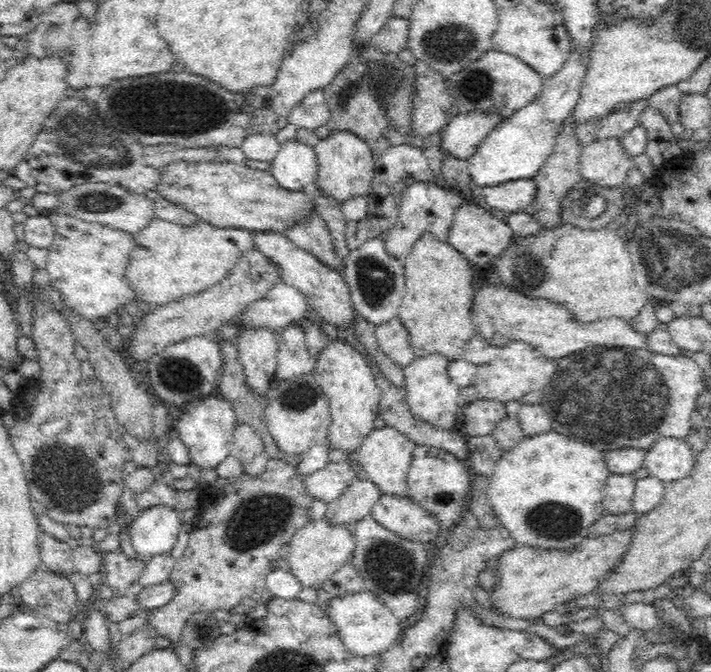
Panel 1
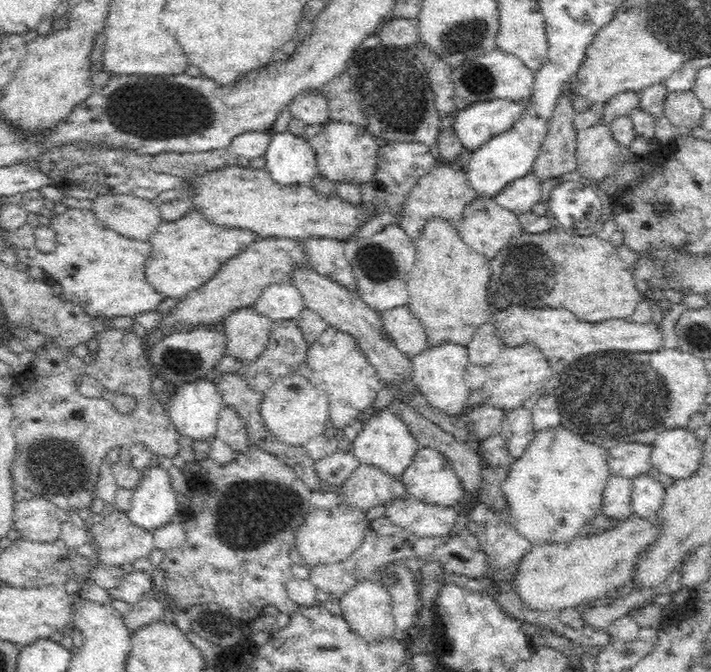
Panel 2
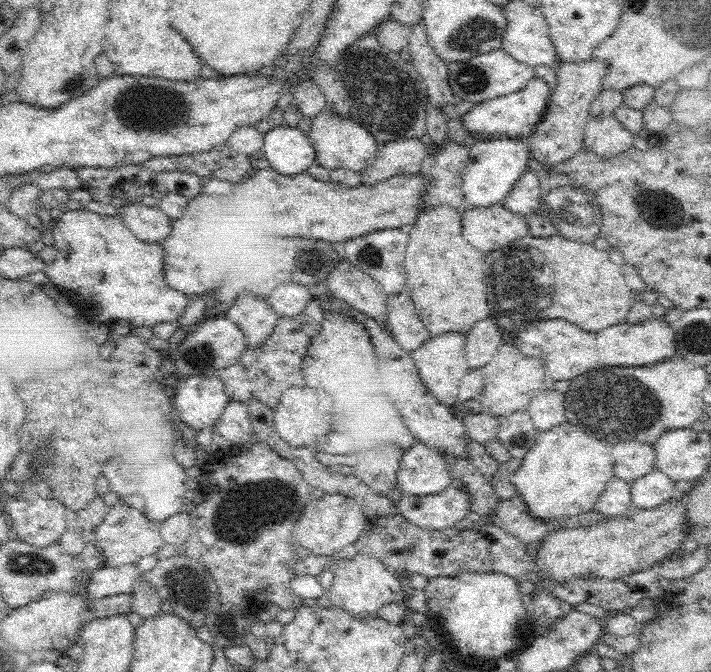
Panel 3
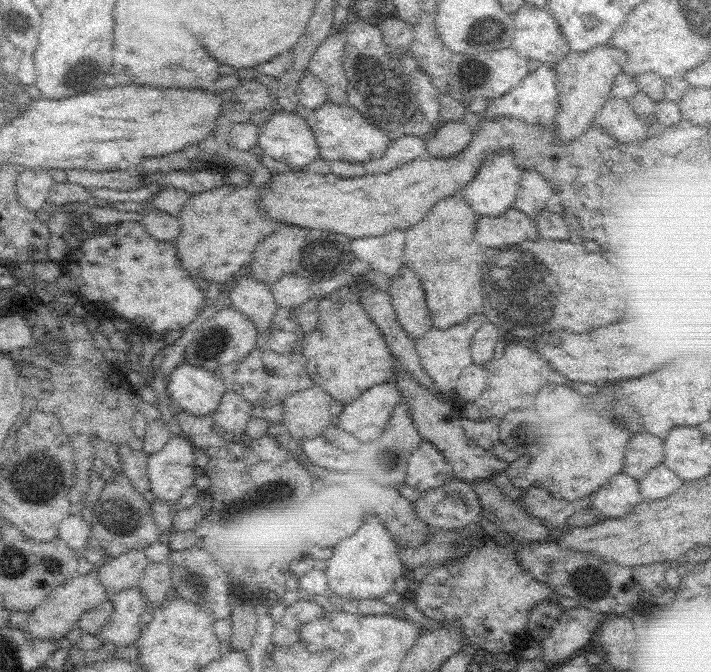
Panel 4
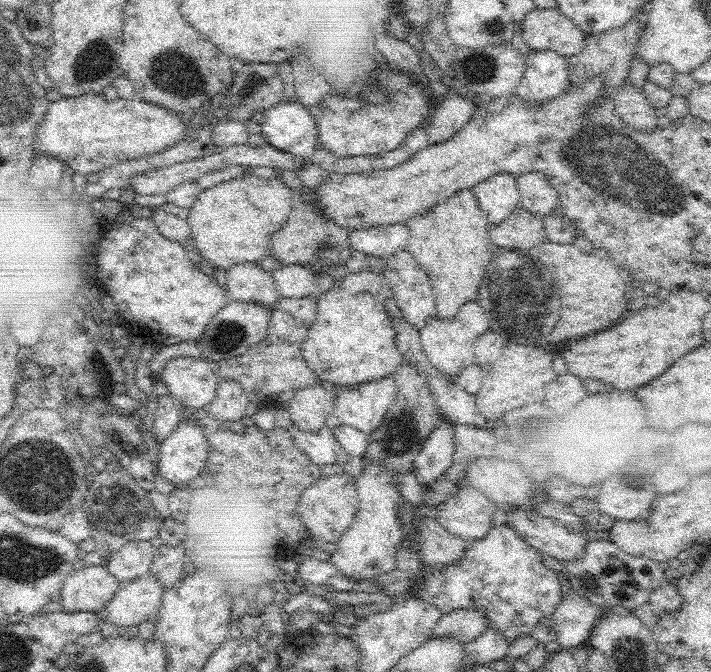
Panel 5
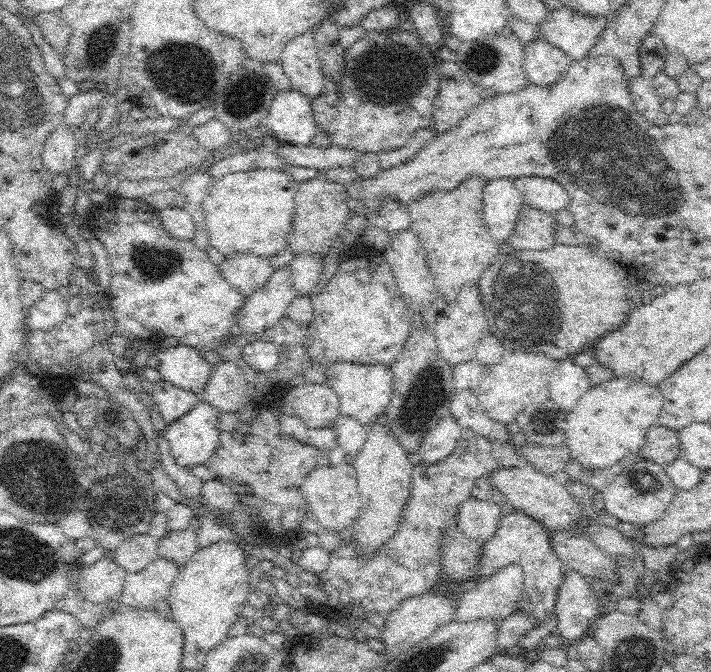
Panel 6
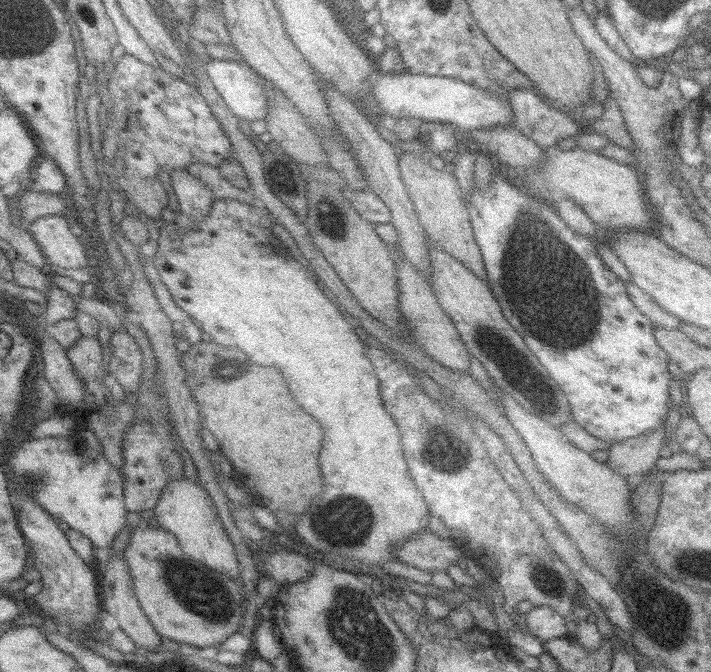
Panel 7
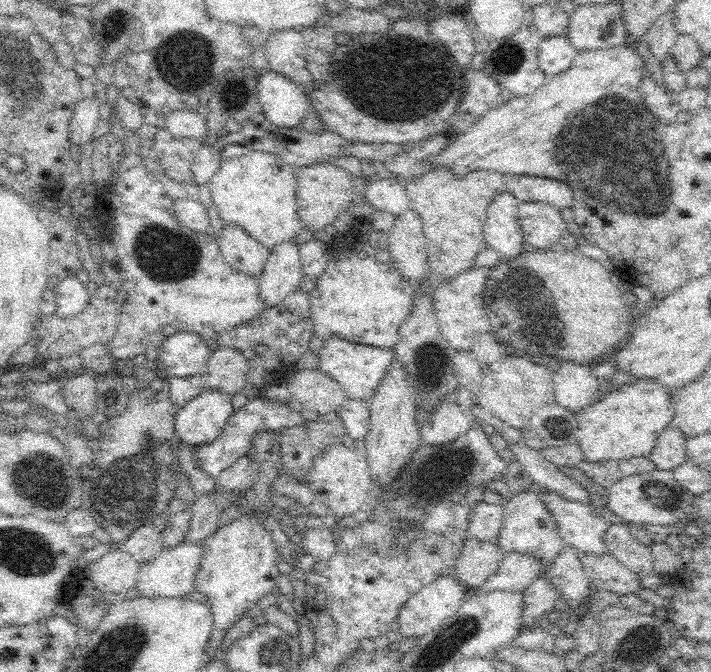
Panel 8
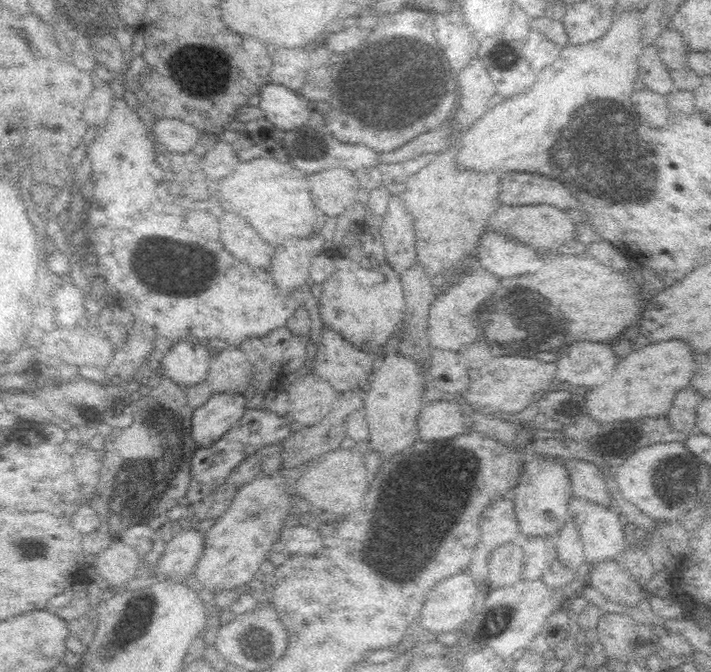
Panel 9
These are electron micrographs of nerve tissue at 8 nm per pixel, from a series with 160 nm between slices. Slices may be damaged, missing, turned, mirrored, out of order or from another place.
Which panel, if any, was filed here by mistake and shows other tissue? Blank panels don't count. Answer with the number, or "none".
7

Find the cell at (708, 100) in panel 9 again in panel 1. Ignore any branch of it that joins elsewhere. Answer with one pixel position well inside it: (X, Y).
(697, 110)

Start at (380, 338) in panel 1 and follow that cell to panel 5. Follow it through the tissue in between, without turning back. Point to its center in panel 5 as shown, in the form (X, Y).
(413, 290)

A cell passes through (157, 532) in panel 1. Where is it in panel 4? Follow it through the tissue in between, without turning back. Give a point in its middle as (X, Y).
(172, 471)

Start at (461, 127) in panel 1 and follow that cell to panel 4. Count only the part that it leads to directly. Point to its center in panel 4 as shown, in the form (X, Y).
(536, 99)

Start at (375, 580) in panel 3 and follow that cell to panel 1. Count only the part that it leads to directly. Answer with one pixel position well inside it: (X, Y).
(369, 628)

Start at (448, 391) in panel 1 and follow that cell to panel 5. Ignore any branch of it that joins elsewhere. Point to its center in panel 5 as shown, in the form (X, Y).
(449, 345)

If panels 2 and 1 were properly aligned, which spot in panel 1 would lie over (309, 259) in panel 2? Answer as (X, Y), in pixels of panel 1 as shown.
(314, 260)

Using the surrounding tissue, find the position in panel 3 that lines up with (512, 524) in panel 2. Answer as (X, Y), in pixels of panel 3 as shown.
(508, 523)

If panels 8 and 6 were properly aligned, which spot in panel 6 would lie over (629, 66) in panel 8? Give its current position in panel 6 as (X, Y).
(626, 67)

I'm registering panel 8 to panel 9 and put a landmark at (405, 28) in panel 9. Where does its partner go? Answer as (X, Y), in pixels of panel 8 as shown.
(413, 24)

